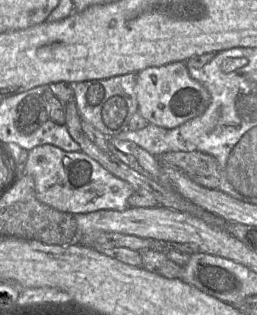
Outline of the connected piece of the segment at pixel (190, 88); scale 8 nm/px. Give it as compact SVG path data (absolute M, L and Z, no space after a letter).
M173 62L139 71L136 73L135 92L138 112L149 123L168 129L200 116L211 101L207 89L190 76L185 62Z

